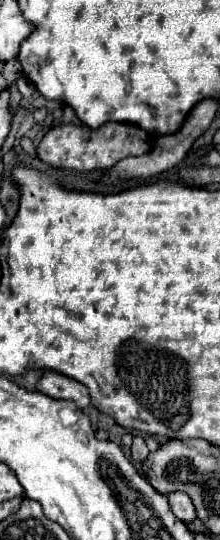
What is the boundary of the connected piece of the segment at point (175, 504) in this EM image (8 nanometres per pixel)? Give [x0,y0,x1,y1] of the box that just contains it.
[167,492,195,522]

